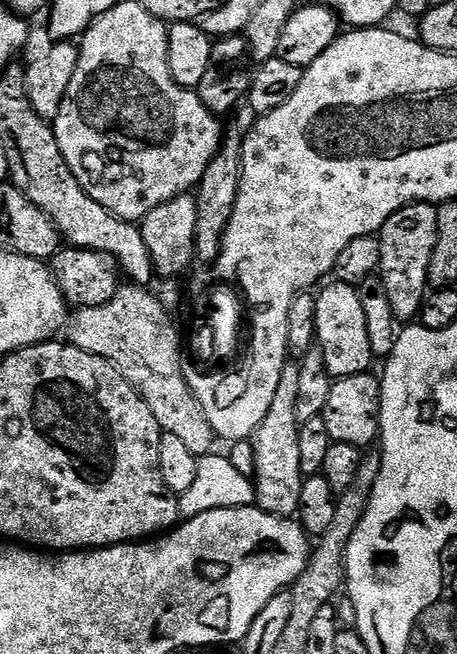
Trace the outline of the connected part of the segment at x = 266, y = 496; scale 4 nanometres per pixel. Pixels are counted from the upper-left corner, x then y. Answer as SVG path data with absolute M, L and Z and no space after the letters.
M289 362L282 370L282 379L278 382L278 391L274 394L274 402L270 402L270 410L266 410L266 418L258 426L258 430L250 438L254 450L254 466L256 467L254 483L256 485L255 507L275 516L292 518L298 510L298 498L302 498L302 486L306 477L302 474L300 455L298 455L298 370L299 363Z

